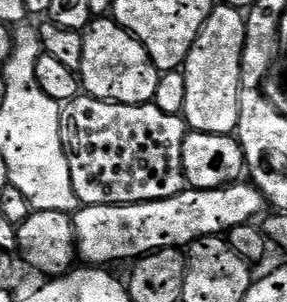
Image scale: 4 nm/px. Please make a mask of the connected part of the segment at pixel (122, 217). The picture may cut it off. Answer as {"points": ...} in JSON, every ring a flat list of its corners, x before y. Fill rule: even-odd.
{"points":[[251,182,214,190,185,187,174,198,141,204,89,204,74,216,78,256,92,266,112,266,115,260,135,262,158,250,184,250,198,238,227,234,238,226,253,223,265,215,264,204,264,193]]}

